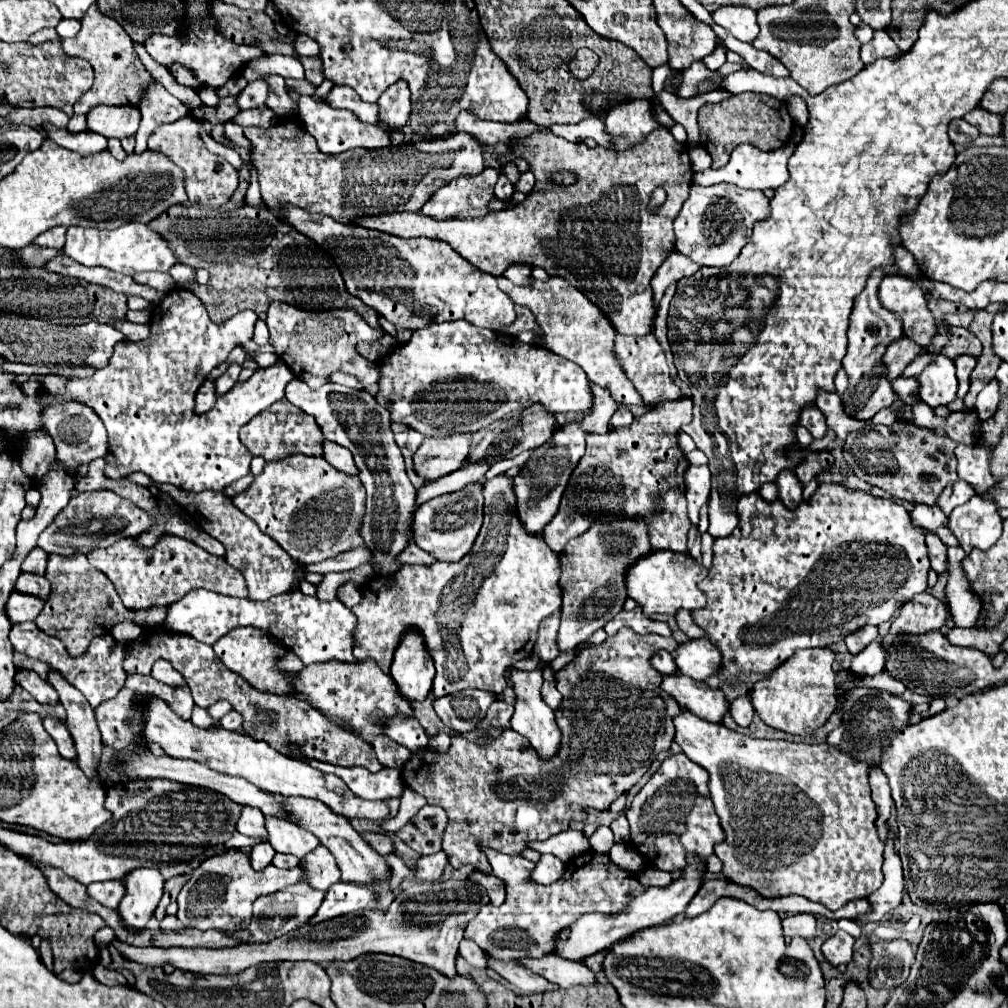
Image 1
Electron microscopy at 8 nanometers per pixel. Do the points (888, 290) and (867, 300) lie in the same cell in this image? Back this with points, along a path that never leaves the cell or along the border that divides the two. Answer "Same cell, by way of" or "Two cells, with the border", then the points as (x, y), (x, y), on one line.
Two cells, with the border (888, 273), (886, 276), (883, 276), (877, 294), (880, 303), (889, 312), (896, 314), (896, 317), (899, 317), (900, 321), (902, 321), (903, 337)

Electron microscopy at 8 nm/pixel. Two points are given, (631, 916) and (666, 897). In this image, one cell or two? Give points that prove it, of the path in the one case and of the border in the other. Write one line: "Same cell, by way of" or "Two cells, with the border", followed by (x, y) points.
Same cell, by way of (650, 909)

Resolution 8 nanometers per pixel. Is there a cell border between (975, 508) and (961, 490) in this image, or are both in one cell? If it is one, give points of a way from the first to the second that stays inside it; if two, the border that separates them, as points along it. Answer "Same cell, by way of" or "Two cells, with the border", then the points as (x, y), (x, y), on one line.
Two cells, with the border (949, 517), (951, 515), (951, 512), (957, 506), (965, 504), (965, 502), (968, 502), (974, 495), (976, 495)

